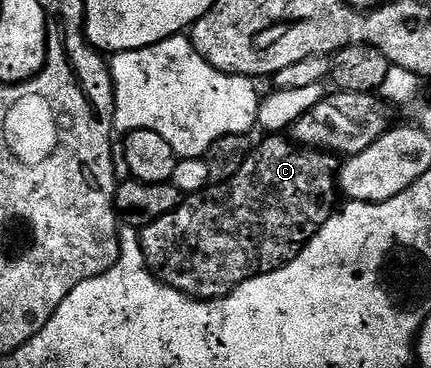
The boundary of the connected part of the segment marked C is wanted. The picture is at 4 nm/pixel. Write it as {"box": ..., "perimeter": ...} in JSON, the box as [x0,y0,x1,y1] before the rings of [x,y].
{"box":[140,134,339,299],"perimeter":[[[270,134],[265,137],[261,144],[254,146],[250,150],[247,161],[243,161],[243,169],[235,173],[225,183],[214,183],[198,193],[198,195],[188,196],[171,213],[159,217],[159,221],[151,221],[151,225],[140,228],[141,248],[145,254],[145,266],[157,276],[161,282],[169,287],[174,287],[176,291],[181,291],[188,295],[190,299],[221,299],[225,295],[231,294],[240,283],[247,281],[256,275],[265,275],[269,271],[274,271],[277,267],[283,267],[323,226],[323,224],[335,214],[335,208],[339,200],[339,159],[336,154],[328,151],[315,151],[312,147],[302,147],[280,134]]]}

